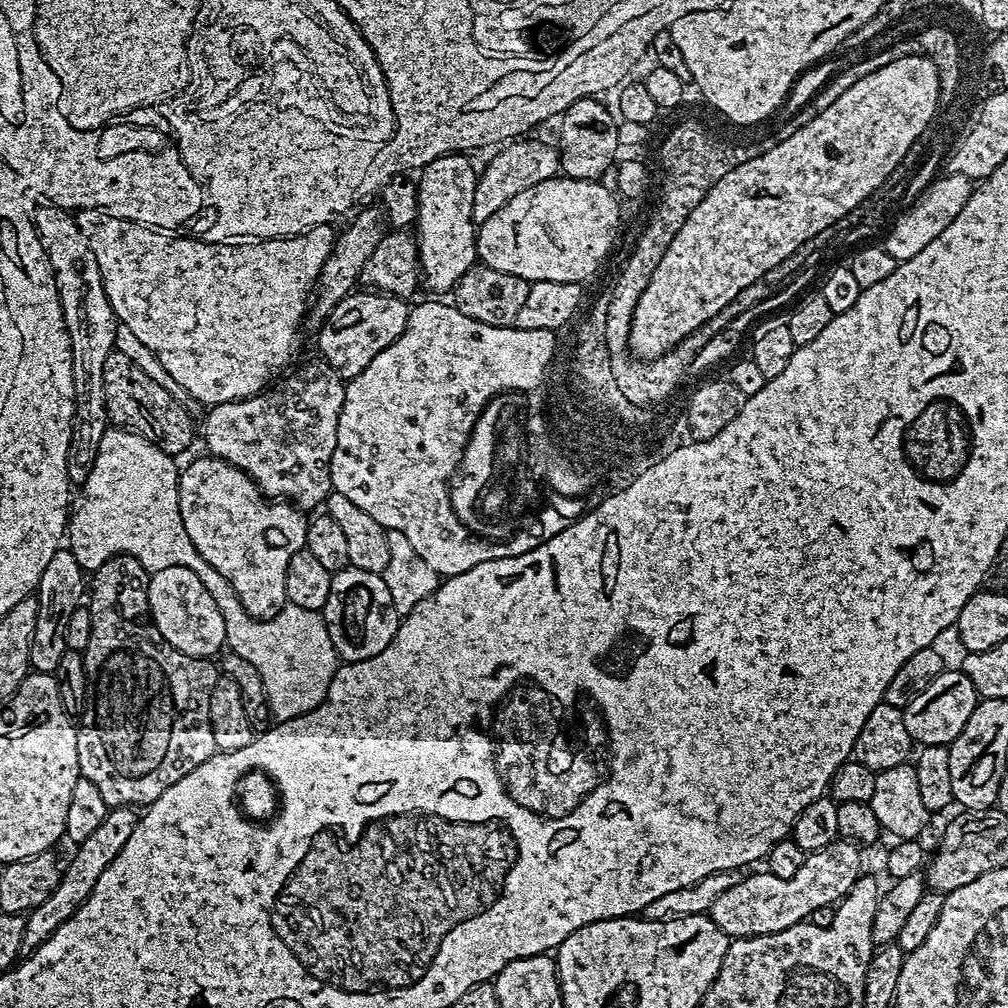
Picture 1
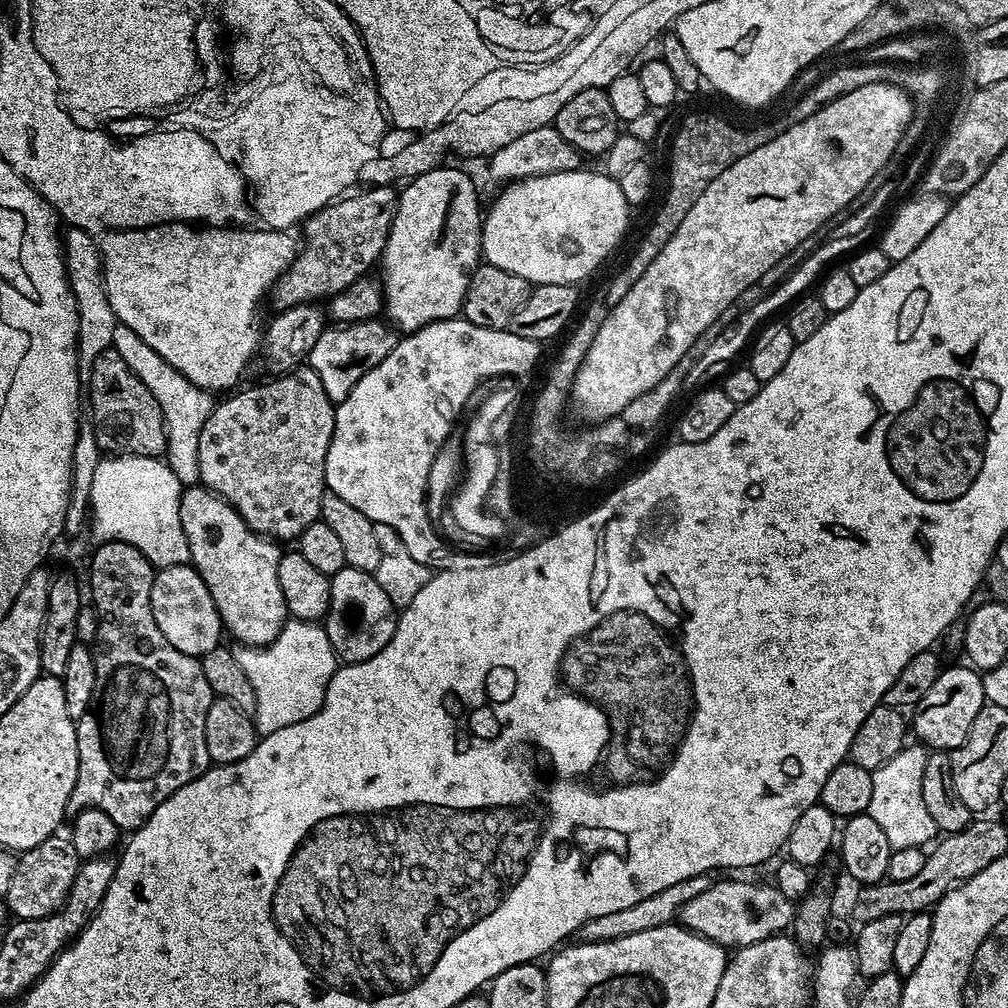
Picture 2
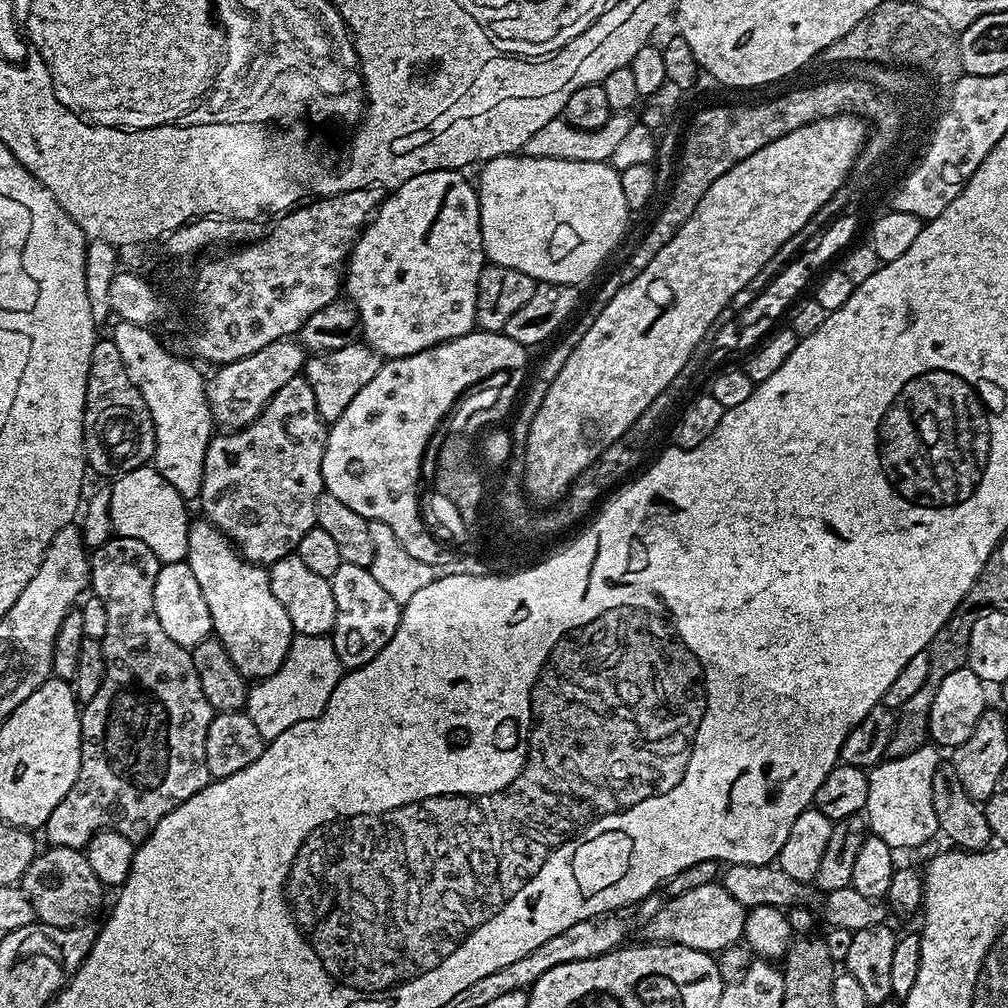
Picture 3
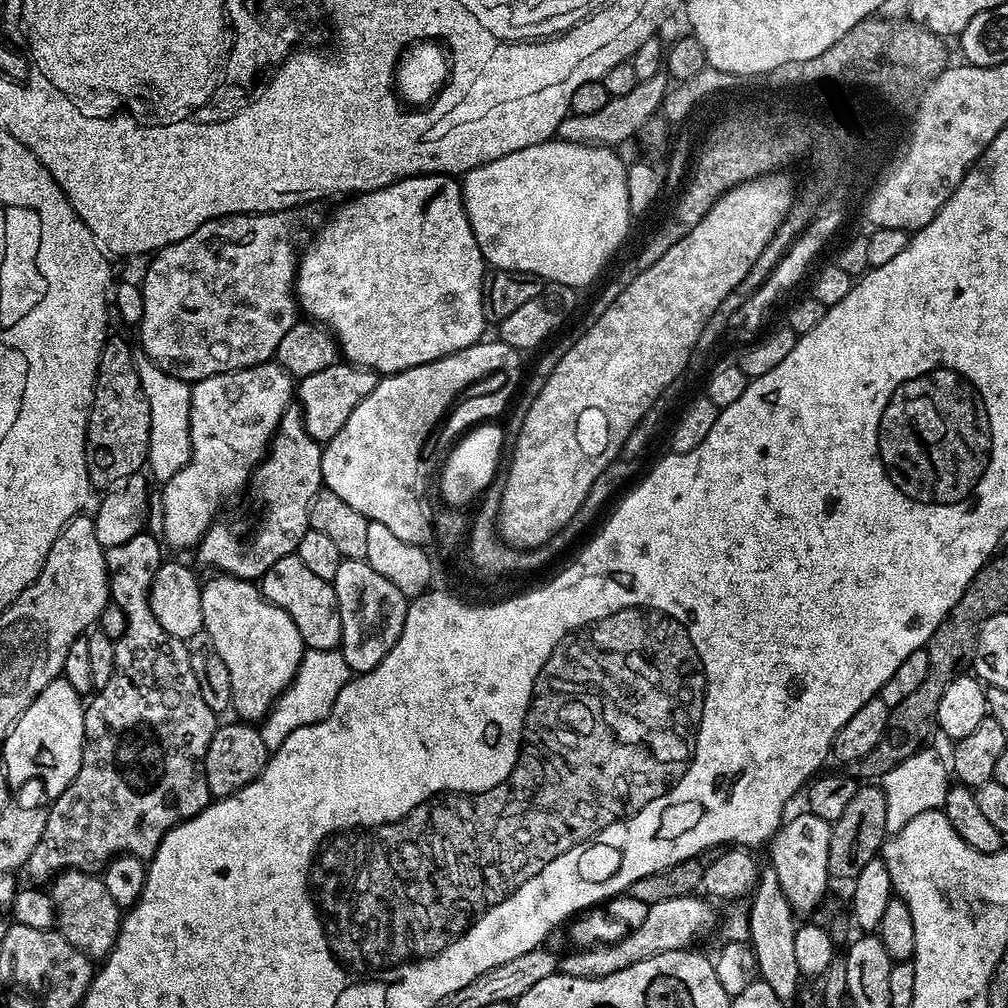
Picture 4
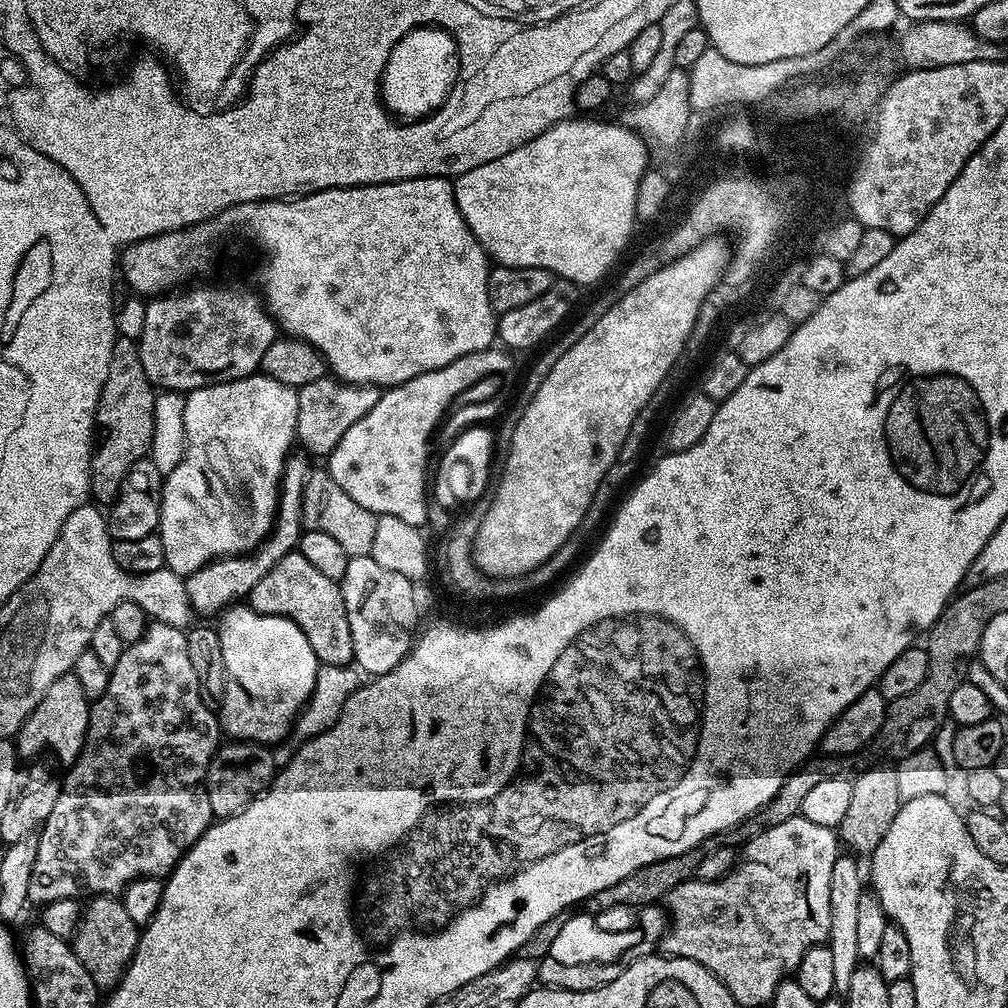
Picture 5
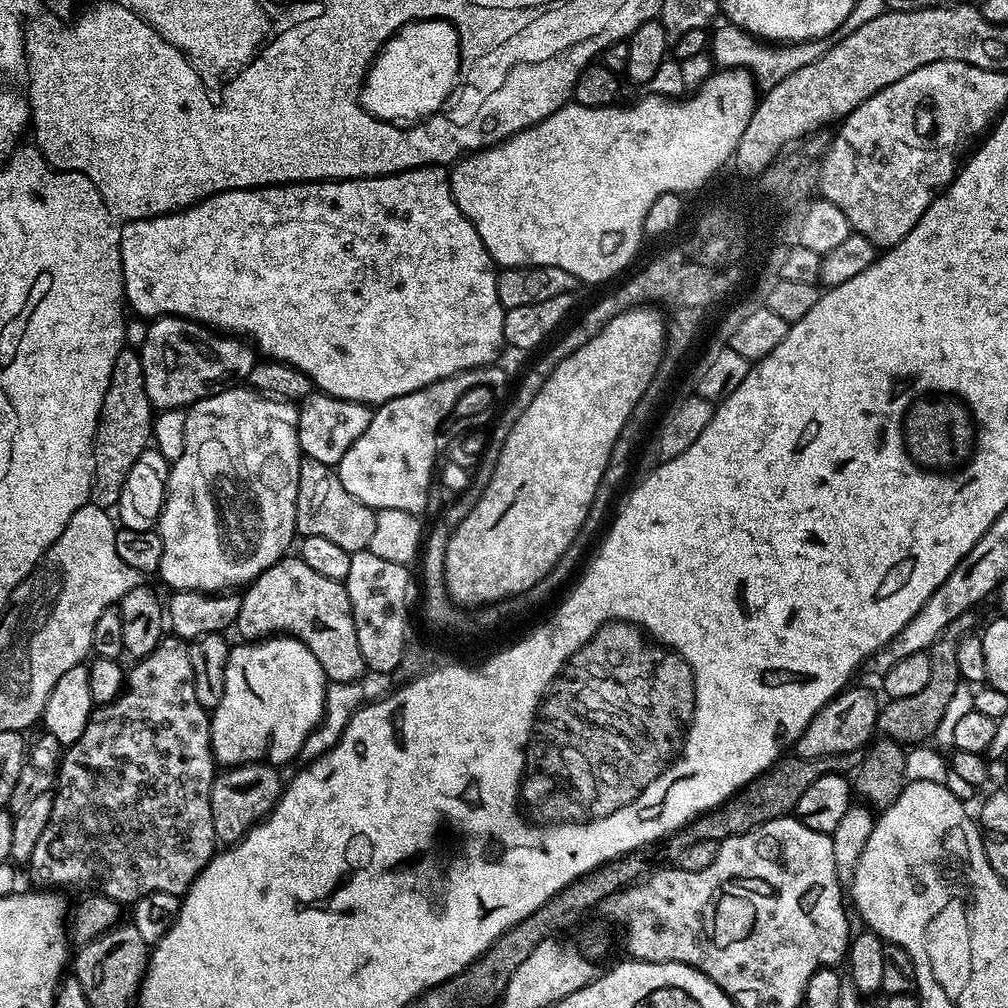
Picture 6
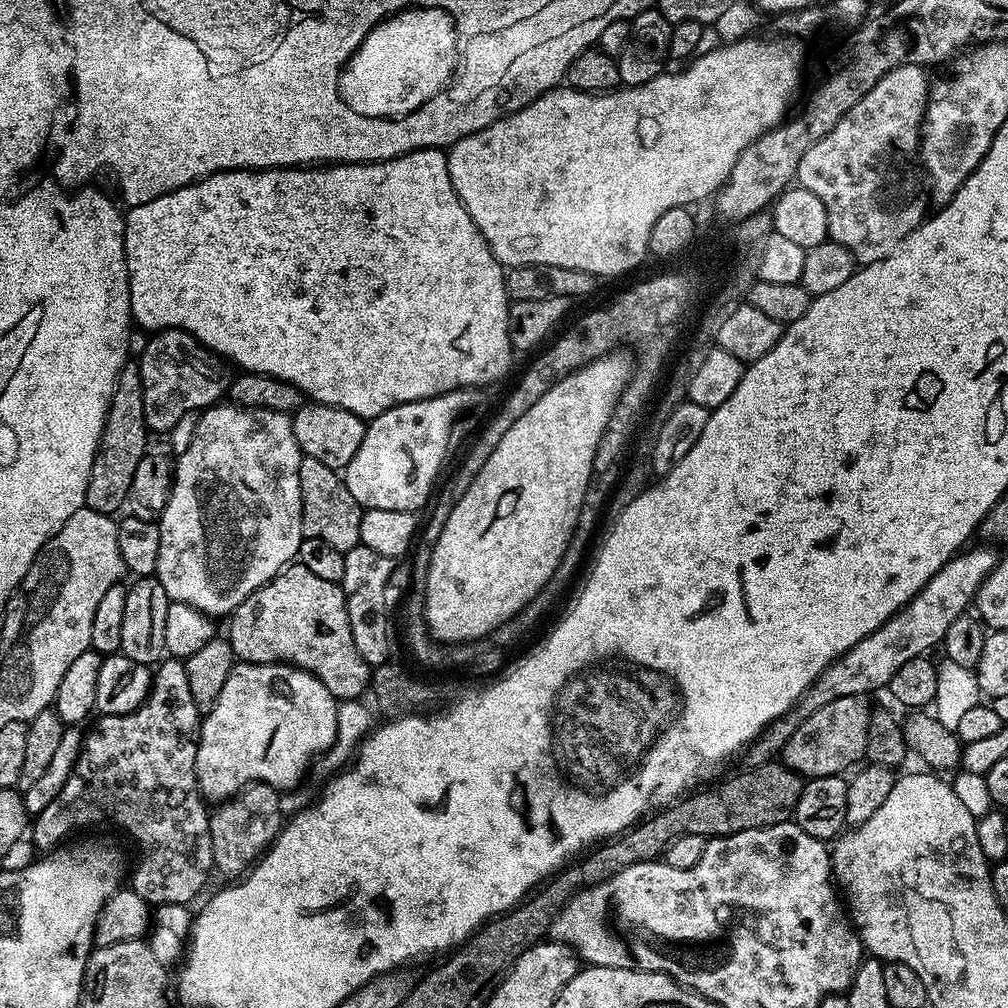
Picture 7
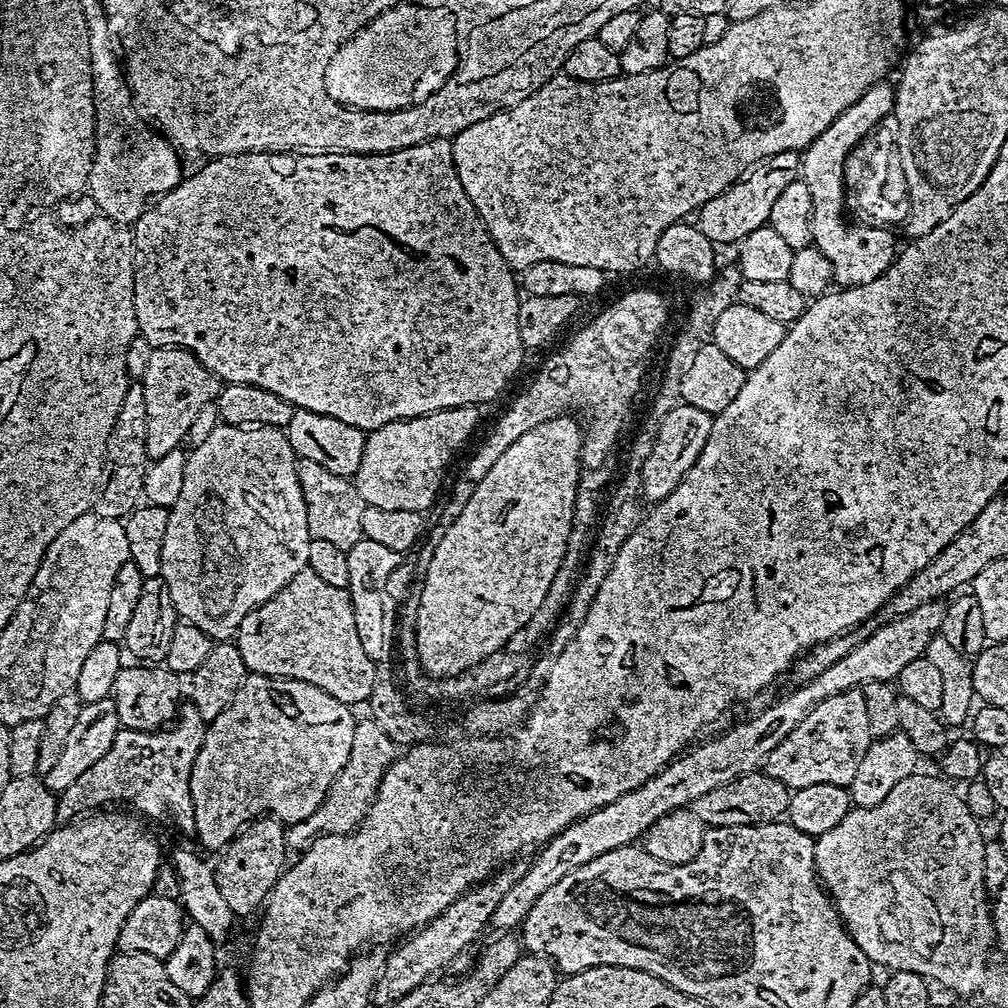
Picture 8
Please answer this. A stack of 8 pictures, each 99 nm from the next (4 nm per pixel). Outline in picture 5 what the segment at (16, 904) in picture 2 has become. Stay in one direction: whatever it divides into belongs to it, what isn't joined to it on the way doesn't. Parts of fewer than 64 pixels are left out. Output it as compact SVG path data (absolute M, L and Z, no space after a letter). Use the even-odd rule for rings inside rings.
M94 896L85 903L71 945L82 966L90 970L90 976L99 991L108 992L116 987L132 961L140 933L140 926L127 913L121 899L113 896Z

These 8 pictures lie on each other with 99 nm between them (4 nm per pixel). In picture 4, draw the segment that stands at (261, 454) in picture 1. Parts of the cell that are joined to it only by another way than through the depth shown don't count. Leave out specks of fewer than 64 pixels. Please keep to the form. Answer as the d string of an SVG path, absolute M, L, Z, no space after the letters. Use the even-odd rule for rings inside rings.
M289 406L272 435L268 455L252 471L248 482L246 497L253 516L246 517L244 524L214 522L195 549L197 562L209 564L220 574L259 581L274 562L295 553L302 534L309 530L310 506L323 483L322 445L306 430L299 407Z

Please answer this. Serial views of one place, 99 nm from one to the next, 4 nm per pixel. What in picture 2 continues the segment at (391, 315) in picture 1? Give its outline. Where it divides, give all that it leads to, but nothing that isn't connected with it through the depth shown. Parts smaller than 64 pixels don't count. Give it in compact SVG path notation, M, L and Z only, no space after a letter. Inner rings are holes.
M380 318L333 323L318 334L318 342L314 342L314 350L310 350L306 364L314 370L314 374L318 374L328 397L333 402L339 402L348 397L354 386L358 386L358 378L362 378L362 374L378 366L378 362L382 362L382 358L394 350L397 339L397 329Z

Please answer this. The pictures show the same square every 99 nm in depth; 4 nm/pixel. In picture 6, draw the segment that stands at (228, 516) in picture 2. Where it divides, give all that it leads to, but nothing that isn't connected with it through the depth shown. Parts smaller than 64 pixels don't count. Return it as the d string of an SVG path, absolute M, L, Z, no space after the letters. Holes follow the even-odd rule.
M292 636L233 643L226 662L226 690L211 713L212 754L220 766L281 766L299 757L302 742L324 719L326 677L318 658Z

